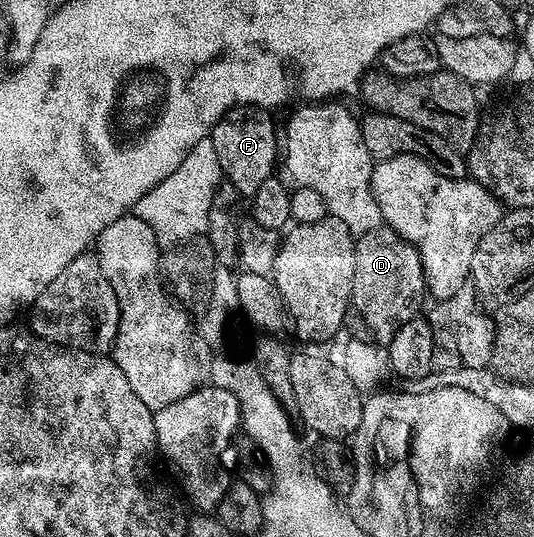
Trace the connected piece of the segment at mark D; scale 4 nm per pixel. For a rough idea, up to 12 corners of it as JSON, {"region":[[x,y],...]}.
{"region":[[380,224],[355,238],[346,321],[387,347],[421,316],[420,253]]}

